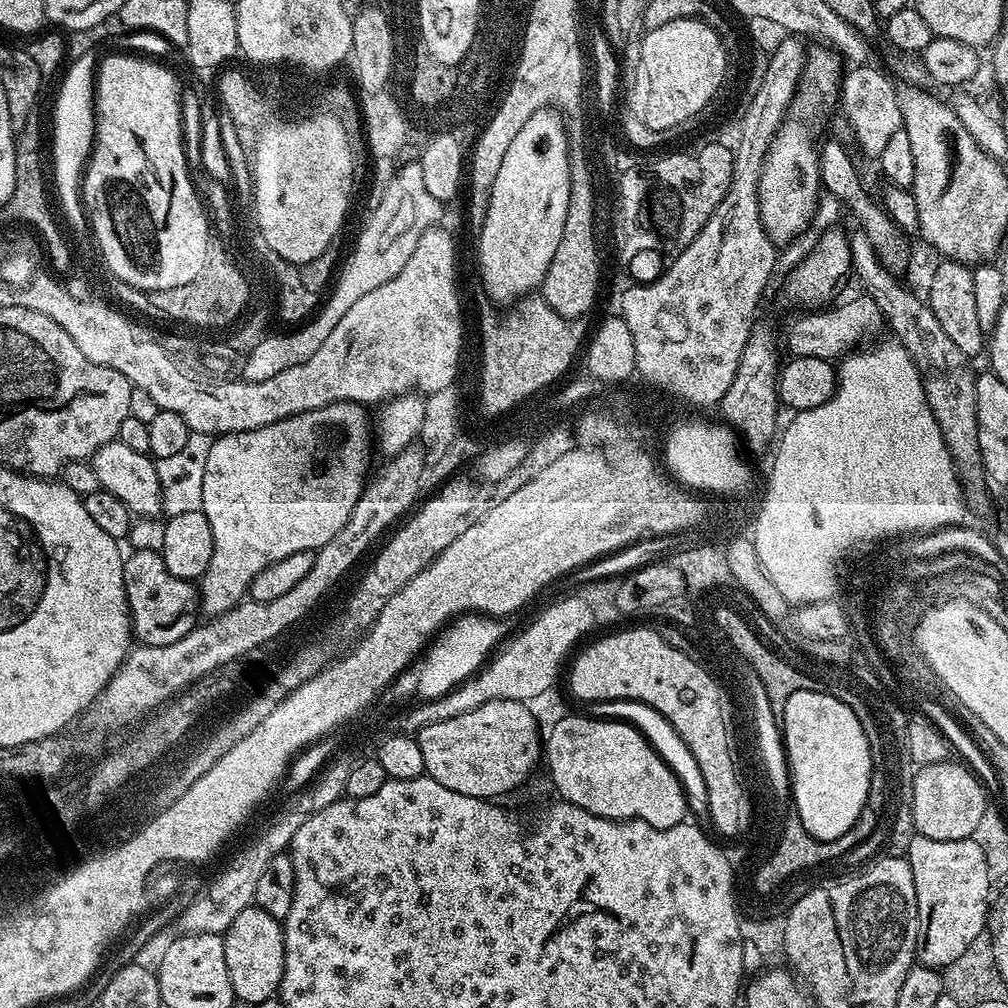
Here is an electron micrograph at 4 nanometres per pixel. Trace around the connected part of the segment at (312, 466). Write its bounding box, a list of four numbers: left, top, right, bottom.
[198,400,374,618]

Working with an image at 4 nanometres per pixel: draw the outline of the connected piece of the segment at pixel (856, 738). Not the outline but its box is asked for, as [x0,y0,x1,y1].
[782,687,874,840]

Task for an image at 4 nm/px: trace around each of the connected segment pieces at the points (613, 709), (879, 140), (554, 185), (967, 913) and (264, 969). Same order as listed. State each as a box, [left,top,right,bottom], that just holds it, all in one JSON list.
[[590,700,709,824],[840,63,902,158],[478,107,571,305],[906,834,992,970],[224,907,284,1005]]

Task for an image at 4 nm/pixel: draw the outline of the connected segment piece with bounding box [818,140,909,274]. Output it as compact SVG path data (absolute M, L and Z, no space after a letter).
M828 140L819 145L820 153L820 179L823 189L833 198L839 200L845 209L852 211L861 231L864 231L866 238L874 246L878 258L886 266L886 270L900 274L908 264L908 240L909 237L895 222L888 216L887 212L864 189L864 180L860 177L860 172L856 169L856 164L852 161L852 156L836 140Z

